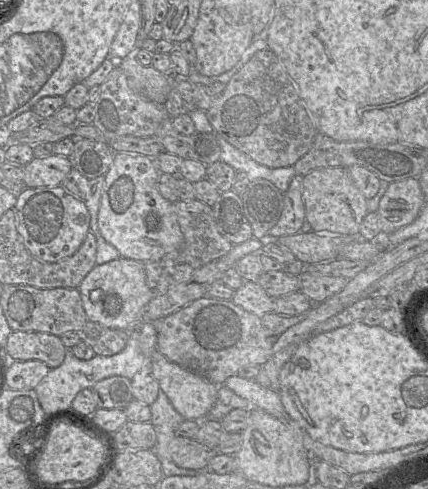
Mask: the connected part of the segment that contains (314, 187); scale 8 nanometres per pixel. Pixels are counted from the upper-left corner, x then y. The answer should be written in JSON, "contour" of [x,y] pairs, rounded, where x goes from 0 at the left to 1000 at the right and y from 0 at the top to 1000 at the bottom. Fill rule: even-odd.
{"contour":[[[759,342],[724,350],[706,364],[713,452],[743,476],[836,479],[857,440],[857,407],[825,376],[811,344]]]}

